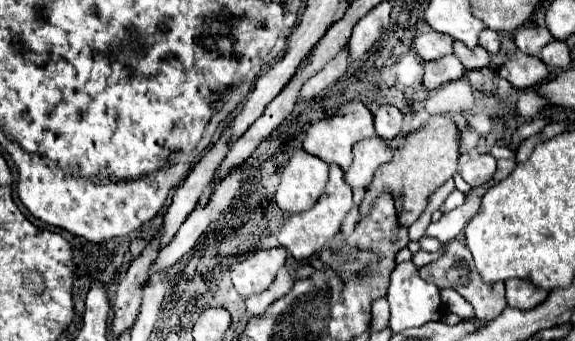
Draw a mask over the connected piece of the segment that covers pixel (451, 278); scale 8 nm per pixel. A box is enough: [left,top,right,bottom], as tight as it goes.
[420,239,506,323]

